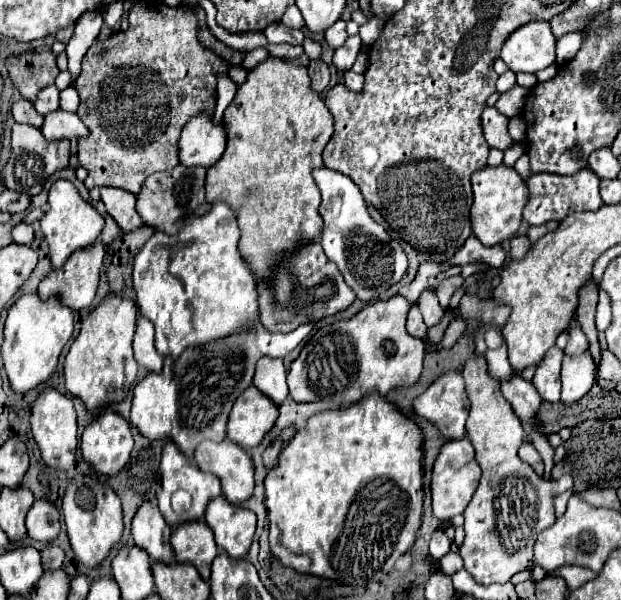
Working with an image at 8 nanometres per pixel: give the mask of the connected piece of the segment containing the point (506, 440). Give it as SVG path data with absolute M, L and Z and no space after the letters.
M472 354L466 360L462 374L472 402L470 418L466 422L466 438L476 450L476 462L482 468L482 478L472 502L464 510L466 538L460 546L460 556L464 558L464 568L478 584L504 584L510 582L516 572L532 566L538 534L556 520L552 504L554 494L572 490L572 476L562 476L560 480L550 482L540 478L530 464L520 460L516 452L524 440L522 422L504 400L500 382L488 374L484 356Z

